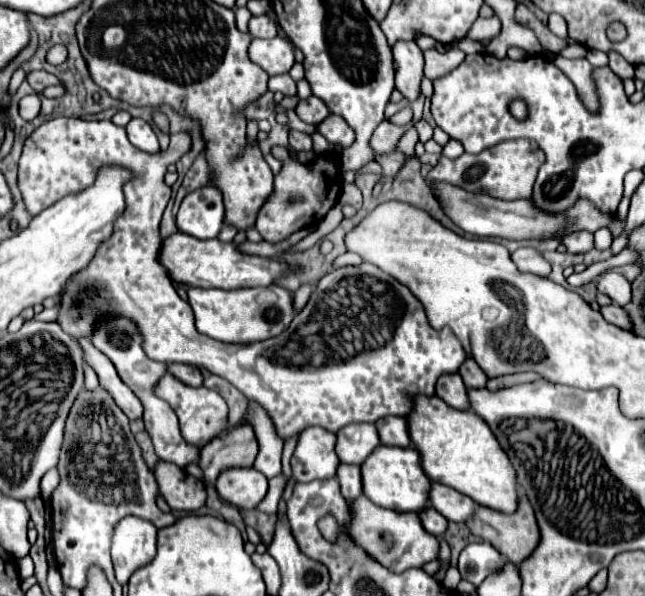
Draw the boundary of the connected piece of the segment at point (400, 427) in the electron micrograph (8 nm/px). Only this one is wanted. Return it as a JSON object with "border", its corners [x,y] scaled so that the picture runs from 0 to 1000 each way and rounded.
{"border":[[[594,700],[594,706],[584,706],[581,716],[588,720],[588,733],[594,747],[612,747],[612,750],[634,750],[634,713],[628,700]]]}

